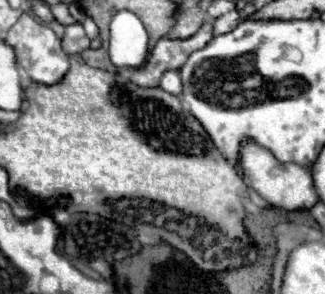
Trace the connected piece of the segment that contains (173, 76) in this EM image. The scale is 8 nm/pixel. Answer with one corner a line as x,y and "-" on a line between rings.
166,70
166,74
162,74
160,78
160,84
158,84
162,90
170,92
170,94
180,94
182,92
182,82
180,82
180,76
174,72
174,70

